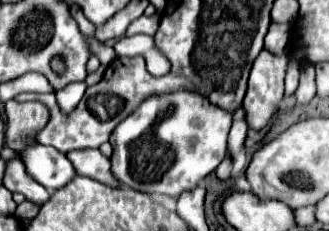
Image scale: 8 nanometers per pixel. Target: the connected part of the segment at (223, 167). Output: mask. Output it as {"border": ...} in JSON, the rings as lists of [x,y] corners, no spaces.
{"border":[[[226,151],[226,155],[224,155],[224,159],[222,159],[222,163],[218,165],[218,169],[216,169],[216,175],[220,177],[220,179],[228,179],[230,177],[230,173],[232,173],[232,165],[234,165],[234,159],[230,157],[230,153]]]}

